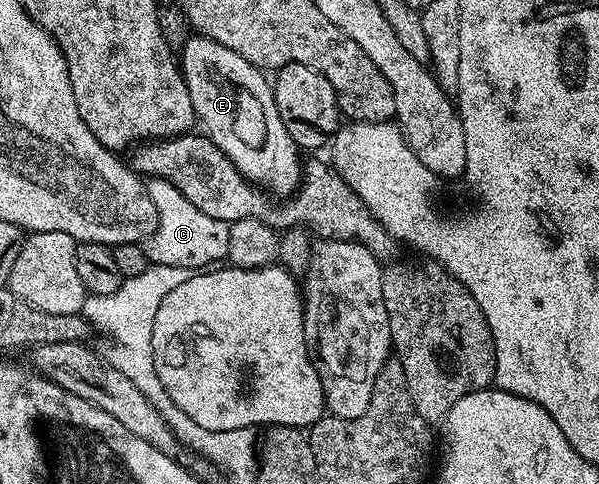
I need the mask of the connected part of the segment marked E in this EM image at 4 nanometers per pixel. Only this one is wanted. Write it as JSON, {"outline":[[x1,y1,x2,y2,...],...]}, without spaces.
{"outline":[[192,37,179,50,179,65,191,96,193,113,205,137,212,140,254,186,281,198,296,194,301,185,303,158,279,116,270,79,243,60,239,52,231,52,231,48,223,48,223,44,210,38]]}

